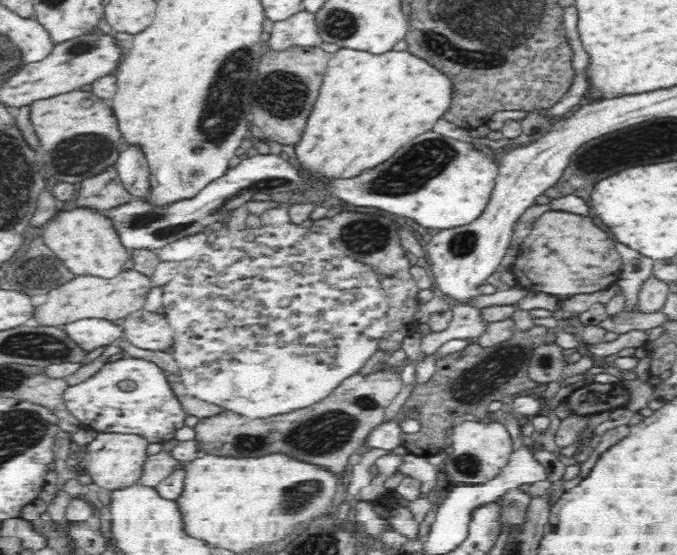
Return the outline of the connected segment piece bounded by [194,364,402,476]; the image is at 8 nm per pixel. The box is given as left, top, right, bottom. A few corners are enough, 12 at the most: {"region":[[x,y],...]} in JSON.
{"region":[[400,369],[347,378],[330,398],[268,418],[194,427],[202,454],[266,450],[340,476],[386,418]]}

